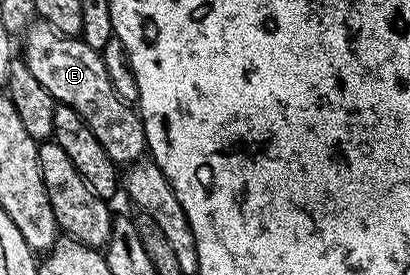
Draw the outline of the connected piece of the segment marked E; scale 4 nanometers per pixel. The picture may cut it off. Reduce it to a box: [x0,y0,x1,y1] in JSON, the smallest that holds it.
[23,20,146,164]

